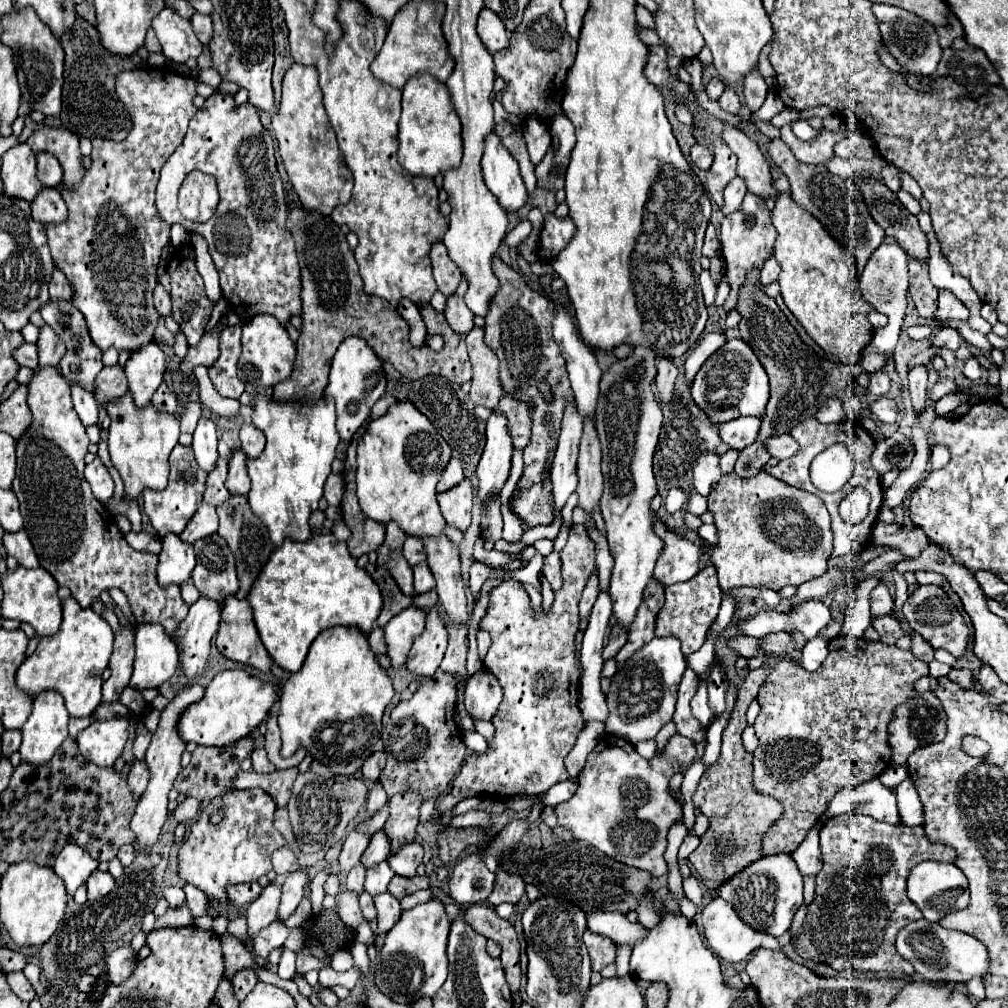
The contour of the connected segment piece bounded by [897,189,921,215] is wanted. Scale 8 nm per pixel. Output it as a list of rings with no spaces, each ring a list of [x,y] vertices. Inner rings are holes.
[[[897,191],[897,199],[905,205],[905,209],[909,209],[909,213],[913,213],[913,215],[917,215],[919,211],[921,211],[921,205],[919,205],[919,201],[911,195],[911,193],[907,193],[907,191]]]

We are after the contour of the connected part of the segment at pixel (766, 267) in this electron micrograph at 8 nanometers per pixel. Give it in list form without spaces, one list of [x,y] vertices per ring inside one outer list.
[[[771,255],[771,257],[763,263],[763,269],[761,269],[761,283],[763,283],[763,285],[769,285],[771,281],[777,279],[779,271],[781,271],[781,267],[779,267],[779,263],[775,261],[775,257]]]

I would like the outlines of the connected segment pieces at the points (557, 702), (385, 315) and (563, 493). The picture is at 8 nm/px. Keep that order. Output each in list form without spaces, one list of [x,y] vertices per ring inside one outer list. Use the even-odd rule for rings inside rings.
[[[575,525],[569,533],[569,541],[561,551],[563,563],[563,589],[555,593],[555,601],[549,613],[535,613],[529,605],[529,595],[517,581],[503,581],[499,587],[489,591],[489,605],[485,615],[479,623],[479,629],[489,631],[491,647],[485,657],[485,667],[495,673],[499,685],[503,687],[503,701],[493,717],[493,725],[497,735],[493,743],[489,743],[489,751],[481,755],[469,755],[463,761],[459,775],[453,781],[451,791],[439,799],[441,813],[455,807],[459,801],[477,795],[497,795],[497,797],[511,797],[511,795],[535,795],[535,791],[547,791],[553,783],[569,779],[565,769],[565,757],[575,745],[577,733],[581,731],[583,717],[577,707],[579,701],[579,669],[575,661],[575,633],[579,631],[579,613],[577,603],[581,599],[581,591],[595,569],[595,543],[589,539],[583,525]]]
[[[303,207],[301,209],[291,209],[289,211],[289,219],[287,219],[287,227],[295,239],[297,245],[297,257],[299,257],[299,265],[301,265],[301,279],[303,279],[303,329],[301,329],[301,337],[297,341],[297,361],[295,361],[295,373],[273,387],[273,399],[279,403],[287,403],[287,401],[299,401],[299,403],[309,403],[309,401],[319,401],[319,395],[323,395],[323,389],[327,387],[327,375],[329,375],[329,367],[331,367],[331,359],[339,347],[339,343],[347,337],[361,337],[367,341],[367,345],[377,353],[377,357],[381,361],[391,363],[403,377],[407,379],[419,379],[425,375],[441,375],[447,381],[453,383],[465,383],[471,379],[471,363],[467,357],[467,349],[465,349],[465,337],[459,337],[459,333],[455,333],[445,315],[437,313],[431,305],[423,305],[421,315],[423,321],[427,325],[427,333],[439,333],[445,339],[445,349],[441,353],[435,353],[429,347],[411,347],[409,343],[409,323],[397,313],[397,309],[393,305],[389,305],[389,301],[379,299],[375,295],[367,295],[363,291],[363,279],[359,275],[359,267],[357,261],[353,257],[353,251],[347,245],[345,235],[341,233],[339,225],[331,219],[331,217],[323,217],[321,213],[307,213]]]
[[[571,403],[563,417],[561,437],[559,437],[559,445],[557,445],[557,453],[551,469],[553,515],[557,515],[563,509],[565,501],[575,491],[575,485],[577,485],[575,461],[577,461],[581,433],[583,433],[583,423],[579,421],[579,417],[575,417],[575,403]]]

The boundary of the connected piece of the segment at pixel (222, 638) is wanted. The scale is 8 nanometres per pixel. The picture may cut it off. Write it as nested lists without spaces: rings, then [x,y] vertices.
[[[235,597],[225,601],[217,633],[217,649],[231,661],[253,665],[263,673],[271,673],[273,659],[259,639],[247,601],[239,601]]]

